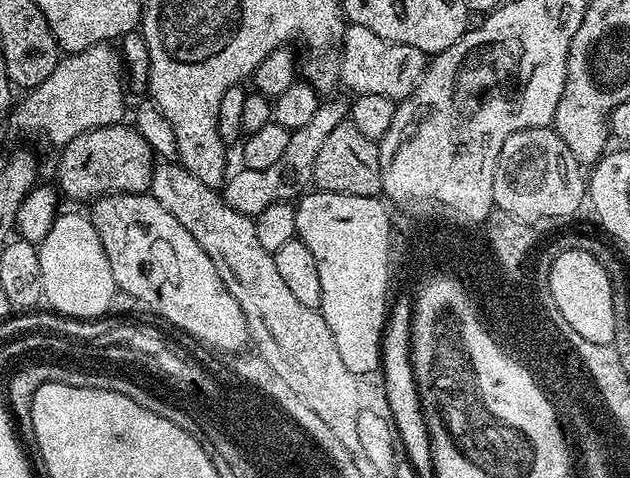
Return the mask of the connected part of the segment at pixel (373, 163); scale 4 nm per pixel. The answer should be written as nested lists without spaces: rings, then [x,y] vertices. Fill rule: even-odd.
[[[350,122],[338,124],[317,153],[311,167],[311,184],[320,192],[378,197],[383,190],[378,143],[365,138]]]

